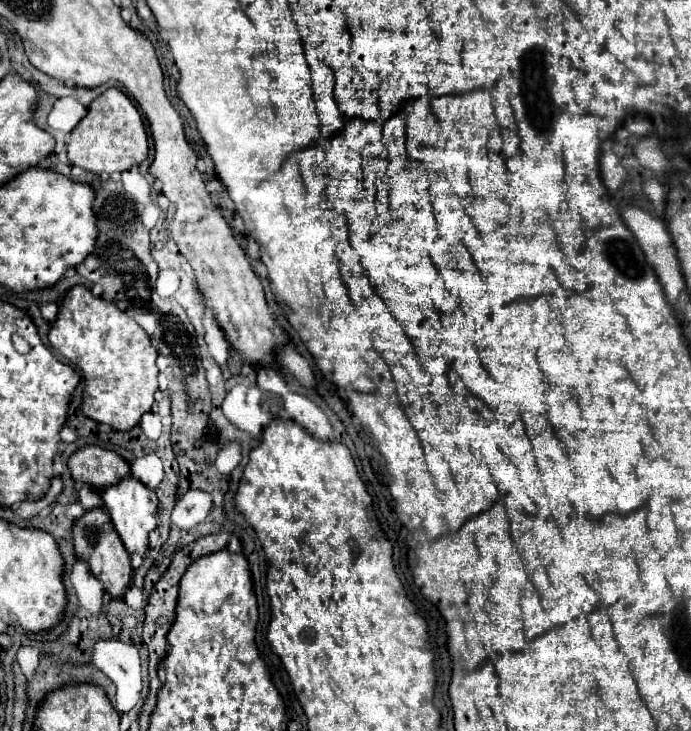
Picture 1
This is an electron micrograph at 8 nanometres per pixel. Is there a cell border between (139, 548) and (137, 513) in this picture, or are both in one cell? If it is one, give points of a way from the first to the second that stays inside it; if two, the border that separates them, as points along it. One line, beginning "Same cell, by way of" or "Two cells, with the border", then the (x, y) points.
Same cell, by way of (138, 545)

